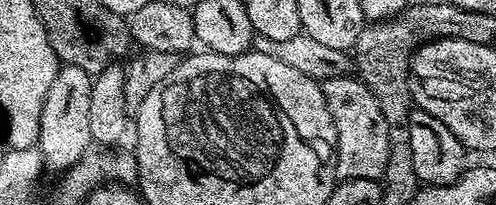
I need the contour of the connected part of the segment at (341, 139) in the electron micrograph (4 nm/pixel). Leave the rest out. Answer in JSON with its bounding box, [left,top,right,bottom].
[322,74,390,180]

